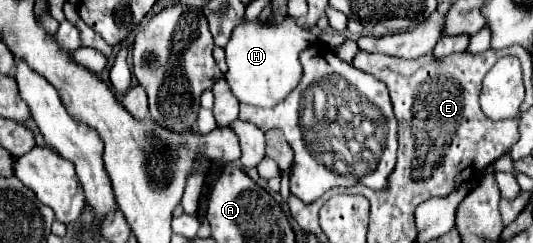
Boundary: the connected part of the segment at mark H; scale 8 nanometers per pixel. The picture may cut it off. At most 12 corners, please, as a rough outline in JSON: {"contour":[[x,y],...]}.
{"contour":[[291,18],[239,24],[225,80],[241,104],[277,106],[317,36]]}

